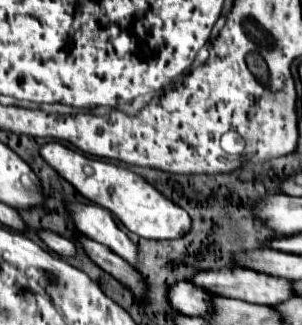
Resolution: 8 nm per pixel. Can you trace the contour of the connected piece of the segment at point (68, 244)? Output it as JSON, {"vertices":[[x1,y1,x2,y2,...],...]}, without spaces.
{"vertices":[[41,230,39,236,41,236,41,240,49,246,49,250,53,250,55,254,59,254,59,256,63,256,63,258,77,256,77,246,75,246,71,240,63,238,63,236,55,234,55,232,49,232,49,230]]}

